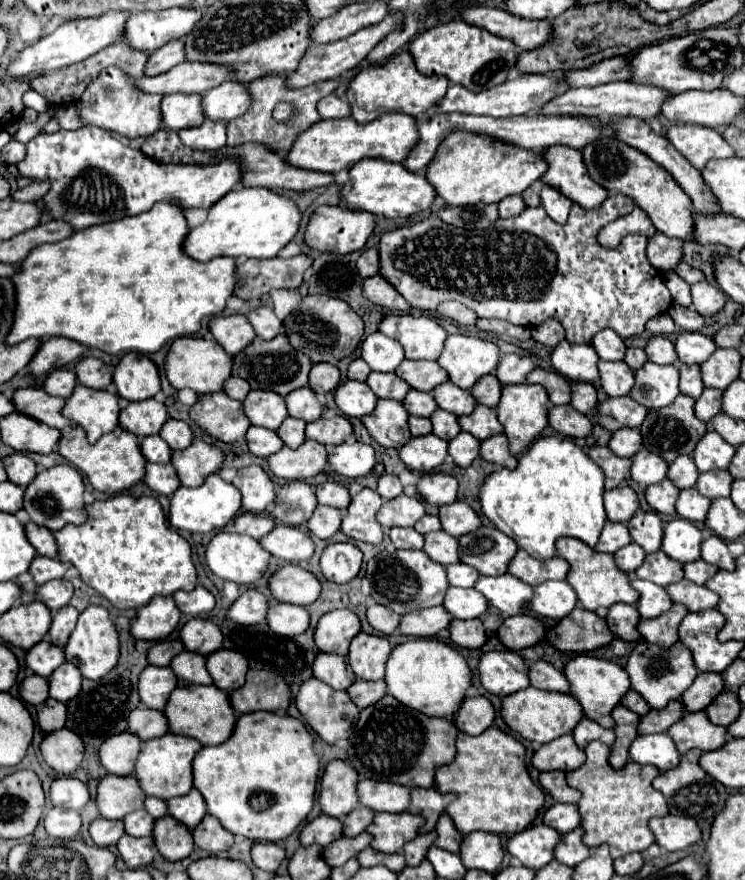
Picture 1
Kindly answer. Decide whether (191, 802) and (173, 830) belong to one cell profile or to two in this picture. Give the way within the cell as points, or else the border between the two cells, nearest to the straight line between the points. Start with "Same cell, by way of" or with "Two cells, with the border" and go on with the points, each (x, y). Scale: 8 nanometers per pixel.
Two cells, with the border (167, 814), (171, 815), (172, 817), (175, 817), (178, 821), (180, 821), (180, 823), (187, 825), (188, 829), (192, 830)

